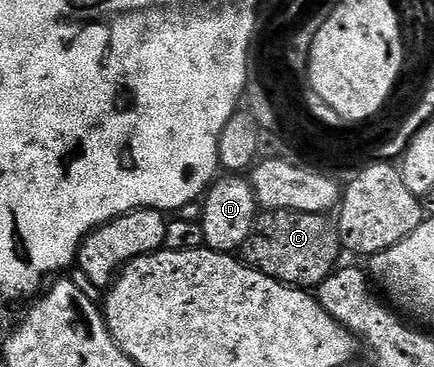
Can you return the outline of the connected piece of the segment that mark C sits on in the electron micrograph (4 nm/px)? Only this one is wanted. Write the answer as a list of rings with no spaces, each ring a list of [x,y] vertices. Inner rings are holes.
[[[264,211],[259,214],[252,234],[244,244],[242,257],[253,269],[262,271],[283,285],[315,290],[337,268],[342,246],[340,232],[323,213]]]

